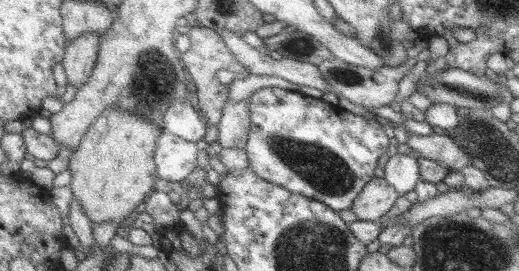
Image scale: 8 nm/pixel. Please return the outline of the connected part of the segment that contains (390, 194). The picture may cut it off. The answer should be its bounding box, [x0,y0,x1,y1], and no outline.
[349,178,399,222]

